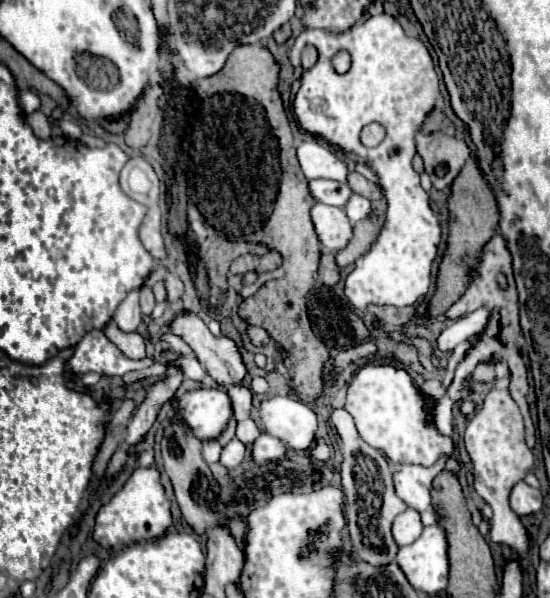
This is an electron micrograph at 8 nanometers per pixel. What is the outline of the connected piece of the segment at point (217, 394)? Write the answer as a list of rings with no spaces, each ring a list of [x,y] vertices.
[[[199,387],[199,389],[191,389],[191,391],[185,391],[180,398],[176,396],[173,398],[175,406],[180,409],[182,415],[186,418],[186,422],[191,427],[191,433],[201,439],[201,441],[207,441],[207,439],[217,439],[221,435],[221,431],[227,427],[227,421],[231,419],[233,415],[233,409],[231,409],[231,399],[227,395],[225,389],[219,389],[219,387]]]

